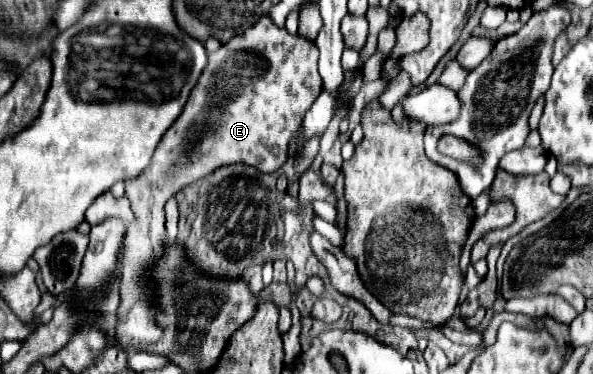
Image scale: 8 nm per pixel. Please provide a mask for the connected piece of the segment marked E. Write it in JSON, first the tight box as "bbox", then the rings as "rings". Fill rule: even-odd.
{"bbox":[119,16,321,348],"rings":[[[261,16],[261,20],[247,28],[245,32],[233,36],[227,44],[223,44],[213,56],[209,56],[209,64],[205,66],[197,86],[191,90],[191,96],[175,120],[175,124],[163,134],[151,164],[139,178],[133,178],[125,186],[125,196],[131,202],[131,210],[137,216],[137,222],[127,226],[125,234],[125,254],[123,254],[123,278],[121,278],[121,306],[119,306],[119,336],[121,344],[137,348],[157,342],[163,336],[163,330],[155,324],[155,316],[159,310],[149,304],[151,284],[145,278],[145,268],[151,266],[153,258],[157,258],[163,250],[165,238],[165,202],[175,196],[185,186],[195,180],[211,174],[213,170],[229,164],[247,164],[257,168],[263,174],[273,174],[287,160],[287,144],[301,126],[301,120],[315,102],[321,92],[321,76],[317,72],[319,50],[315,44],[301,36],[291,36],[285,28],[277,28],[269,16]]]}

